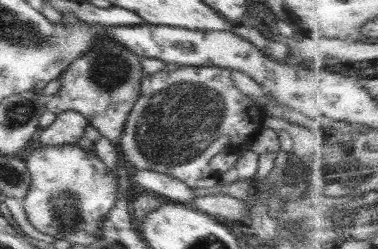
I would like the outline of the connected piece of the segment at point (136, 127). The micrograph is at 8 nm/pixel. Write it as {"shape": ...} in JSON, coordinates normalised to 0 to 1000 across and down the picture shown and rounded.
{"shape":[[[476,265],[471,281],[434,281],[415,297],[384,301],[376,313],[373,337],[368,341],[370,394],[349,426],[349,442],[339,458],[339,482],[323,514],[323,558],[317,578],[317,606],[331,631],[331,647],[339,659],[360,671],[370,683],[407,683],[413,691],[455,707],[487,731],[492,747],[503,755],[561,755],[571,747],[585,723],[585,695],[556,675],[556,643],[571,622],[587,610],[624,606],[627,598],[656,586],[667,574],[675,542],[693,514],[696,482],[704,466],[693,426],[669,410],[664,394],[640,378],[627,353],[611,313],[611,281],[579,269],[545,269],[545,265]]]}

